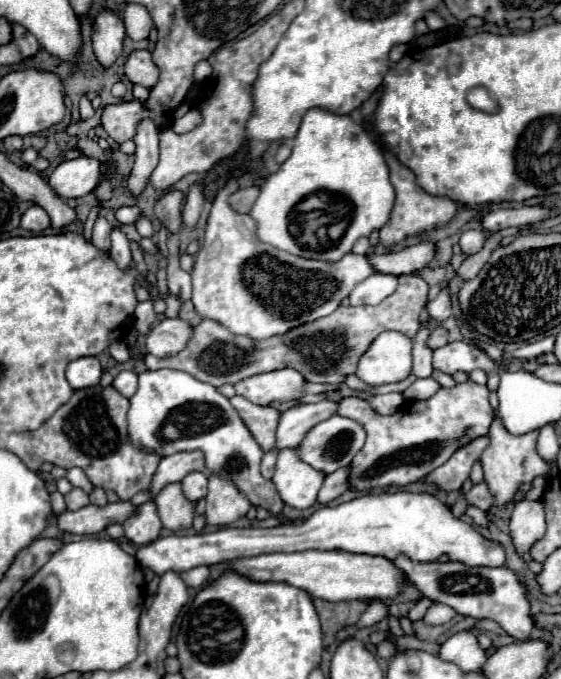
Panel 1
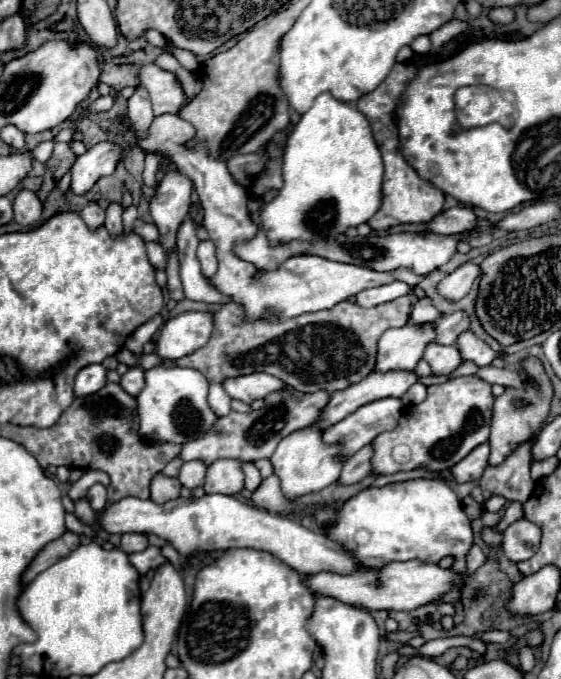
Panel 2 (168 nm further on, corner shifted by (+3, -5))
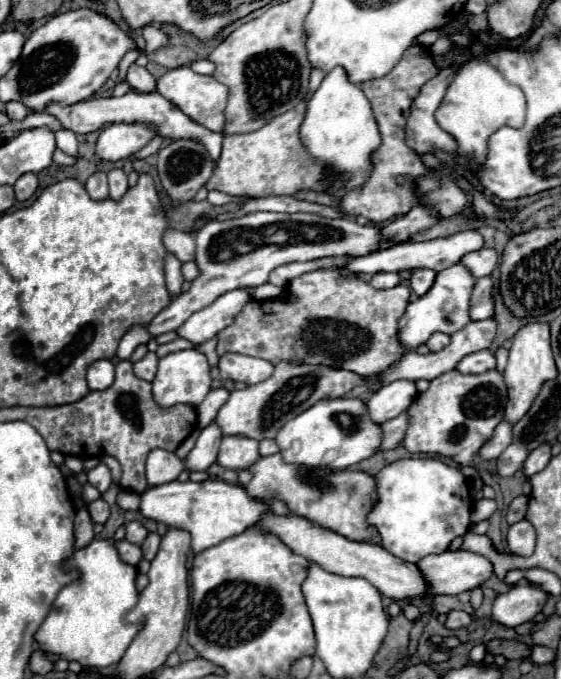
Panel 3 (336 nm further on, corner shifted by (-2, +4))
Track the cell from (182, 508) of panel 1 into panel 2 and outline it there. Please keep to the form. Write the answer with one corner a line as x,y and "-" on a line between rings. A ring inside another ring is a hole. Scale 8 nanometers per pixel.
154,476
152,484
150,484
150,492
152,492
152,500
156,504
164,504
166,500
176,500
180,496
180,480
178,478
168,478
168,476

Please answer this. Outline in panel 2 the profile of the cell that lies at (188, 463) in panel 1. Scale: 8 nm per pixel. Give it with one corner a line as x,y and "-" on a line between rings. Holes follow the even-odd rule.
284,390
272,392
264,398
266,408
250,412
250,414
242,414
242,412
232,410
228,416
222,416
218,420
218,424
216,424
218,432
208,432
200,440
186,442
178,456
182,458
182,462
202,460
206,466
210,466
214,460
220,460
220,458
236,458
242,462
256,462
260,458
270,458
282,438
286,438
290,432
296,432
300,428
310,426
318,418
318,414
326,406
328,398
330,398
328,392
304,394
302,400
294,400

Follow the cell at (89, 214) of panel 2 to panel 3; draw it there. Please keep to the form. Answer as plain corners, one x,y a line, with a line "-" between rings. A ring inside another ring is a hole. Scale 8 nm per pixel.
97,171
93,173
87,181
85,181
85,189
89,193
91,199
95,201
101,201
101,199
107,199
109,197
109,187
107,187
107,175

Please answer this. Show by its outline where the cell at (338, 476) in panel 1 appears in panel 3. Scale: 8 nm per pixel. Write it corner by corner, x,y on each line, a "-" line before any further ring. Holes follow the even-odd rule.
403,411
403,415
397,415
395,419
389,419
387,423
383,423
383,443
381,443
383,451
395,449
403,441
403,435
407,431
407,423
409,423
407,411

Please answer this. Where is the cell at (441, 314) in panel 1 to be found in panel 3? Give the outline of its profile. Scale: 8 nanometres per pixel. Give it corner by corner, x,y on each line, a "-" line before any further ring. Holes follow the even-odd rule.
483,247
479,251
467,253
461,259
461,265
465,265
467,269
471,269
471,273
477,279
479,277
485,277
485,275
491,275
495,271
497,263
499,263
499,253
495,249
489,249
489,247

